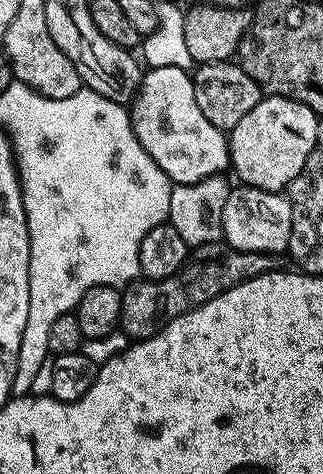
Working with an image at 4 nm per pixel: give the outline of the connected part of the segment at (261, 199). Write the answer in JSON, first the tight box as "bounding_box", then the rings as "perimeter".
{"bounding_box":[221,184,293,254],"perimeter":[[[240,184],[232,188],[229,199],[225,199],[225,215],[221,215],[221,223],[223,224],[223,241],[237,251],[282,254],[287,248],[293,227],[290,196],[282,192],[270,193],[254,189],[252,185]]]}

